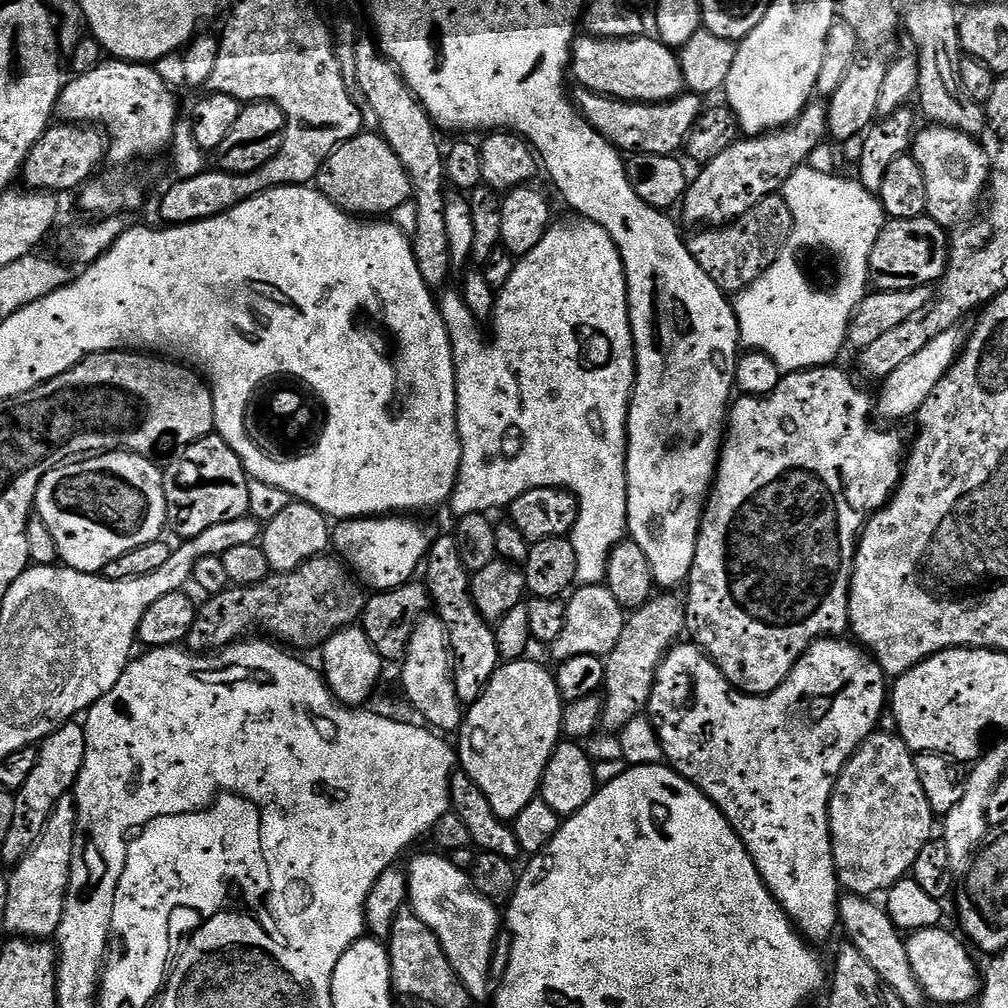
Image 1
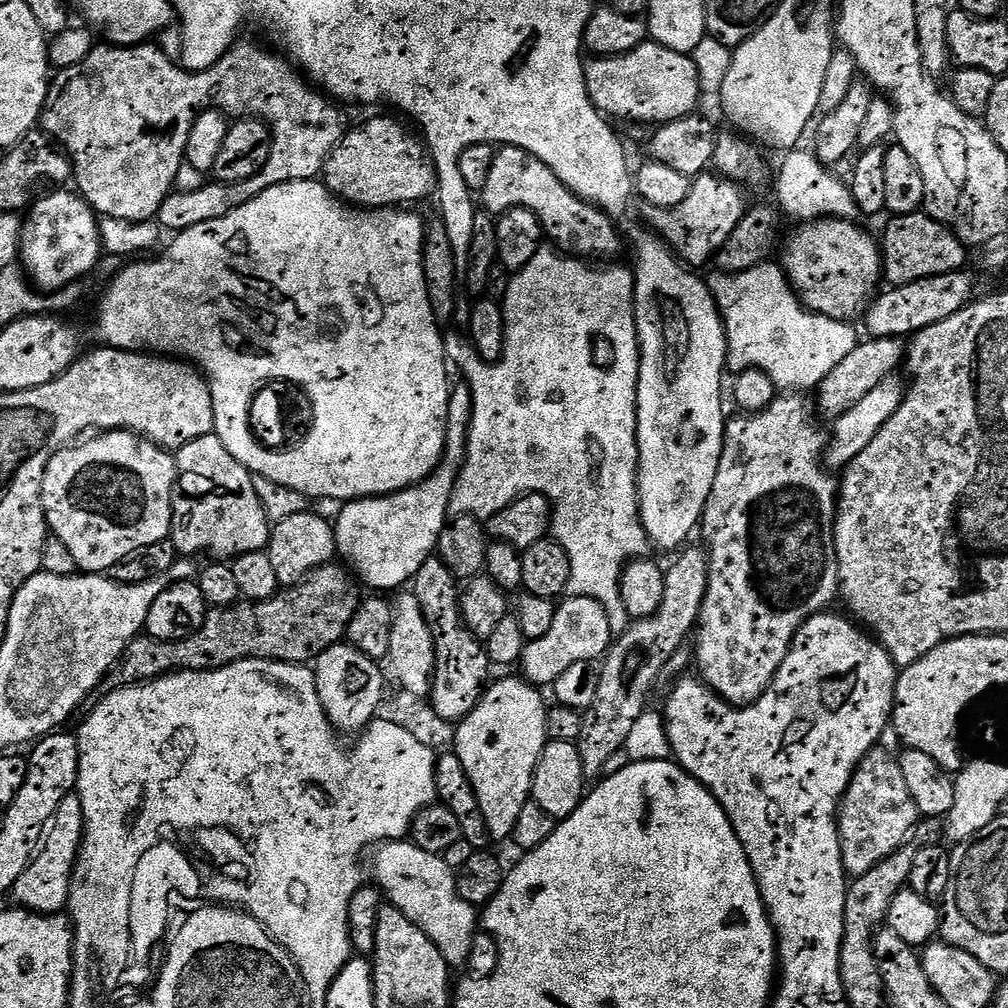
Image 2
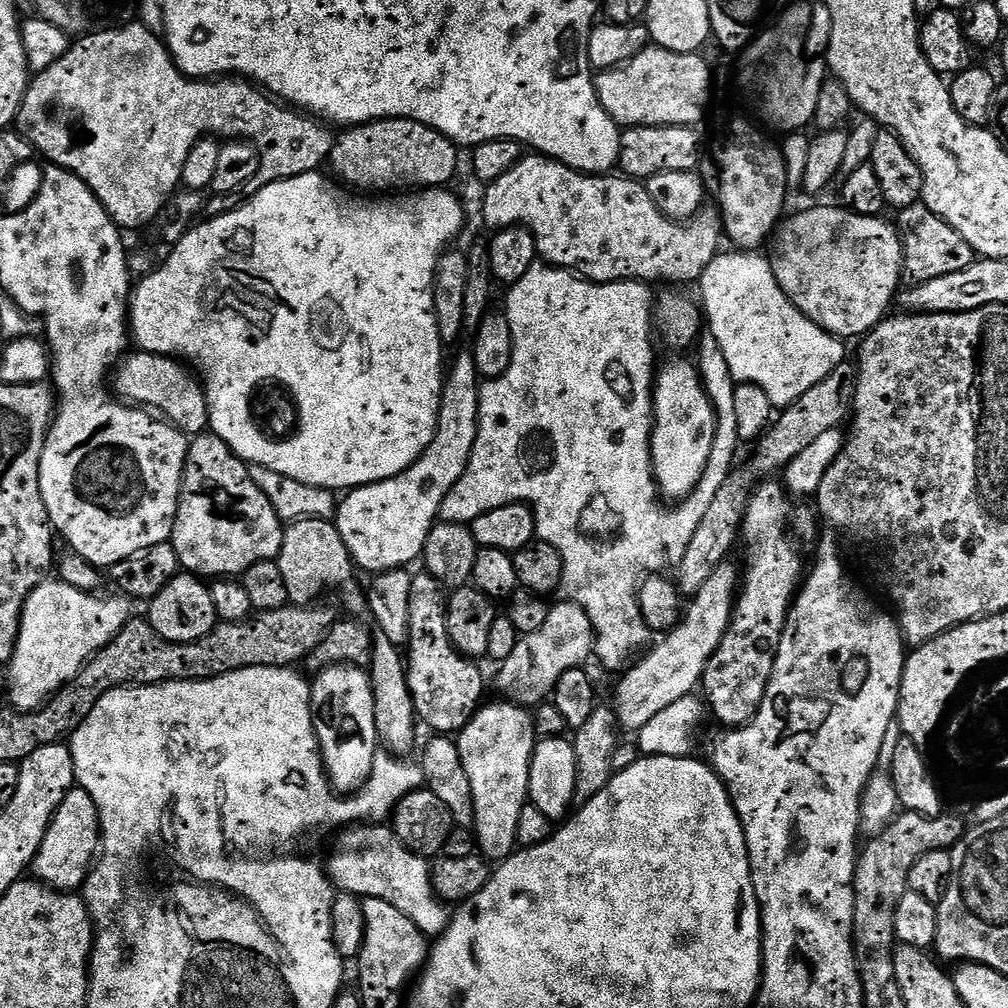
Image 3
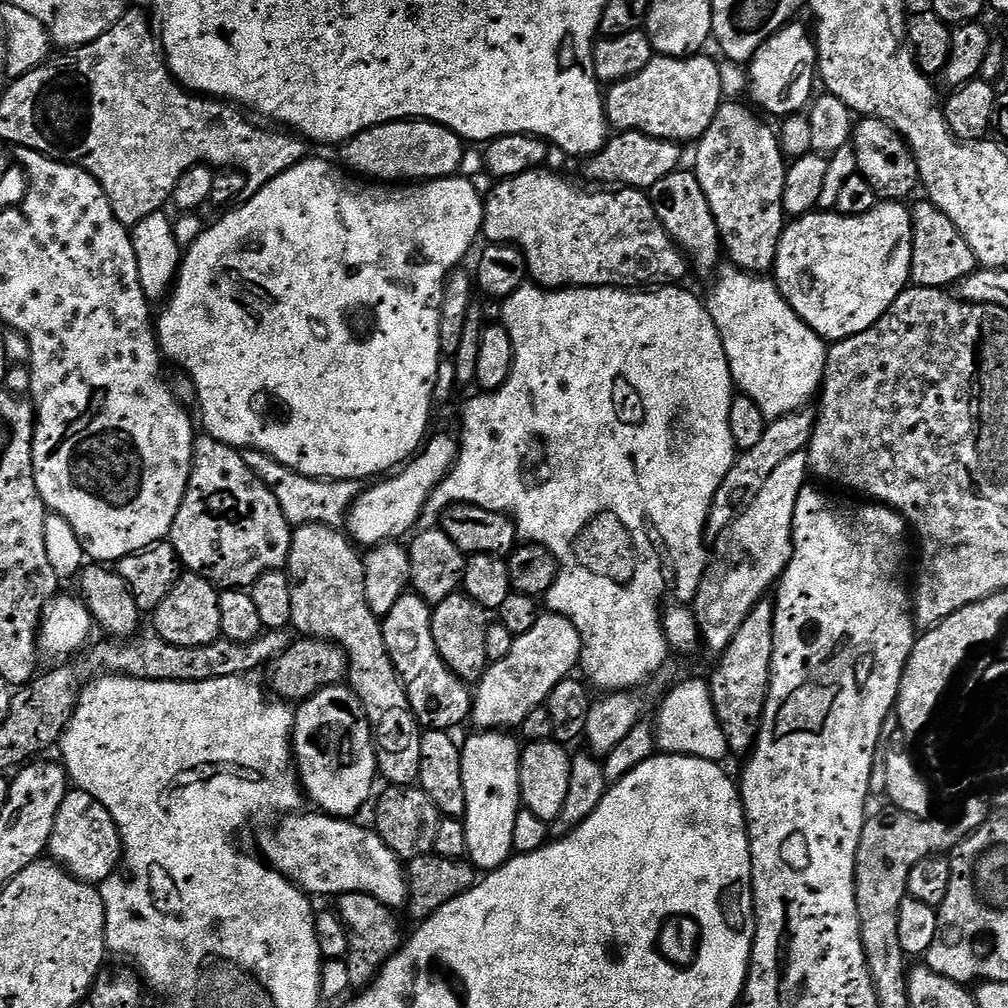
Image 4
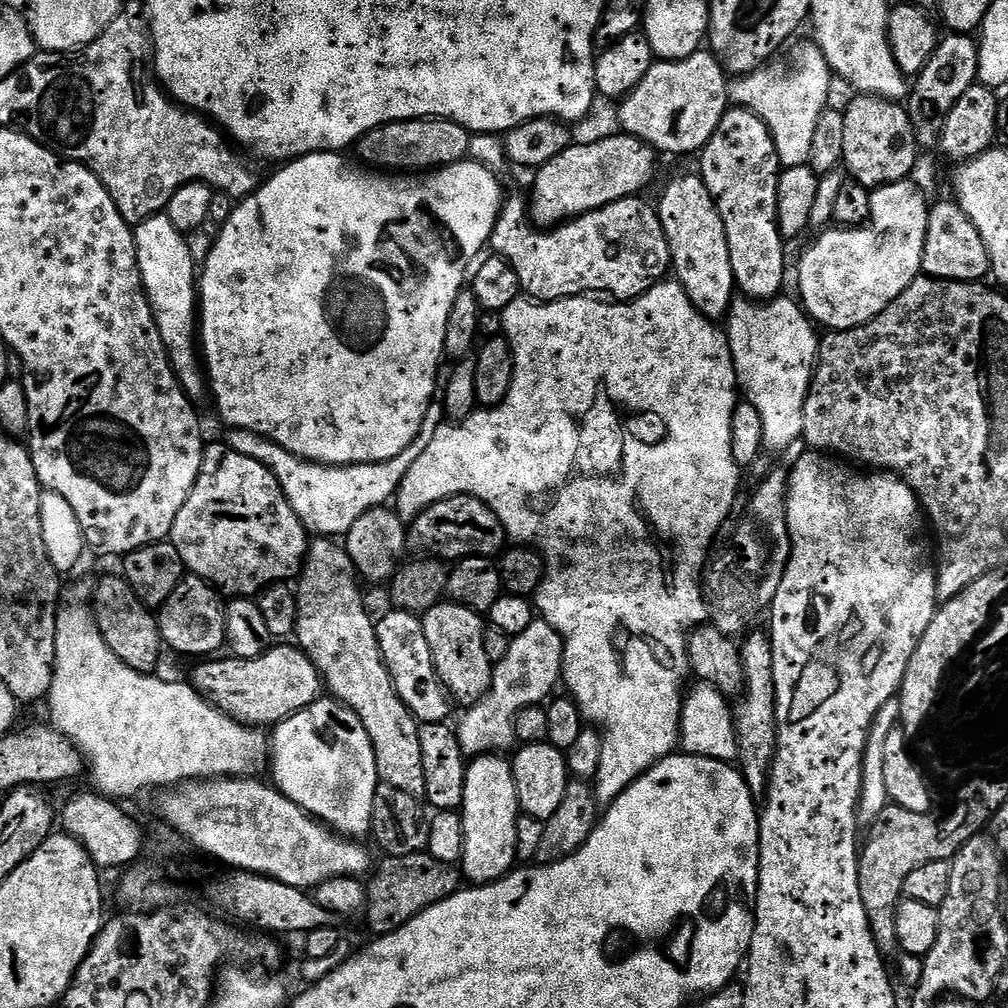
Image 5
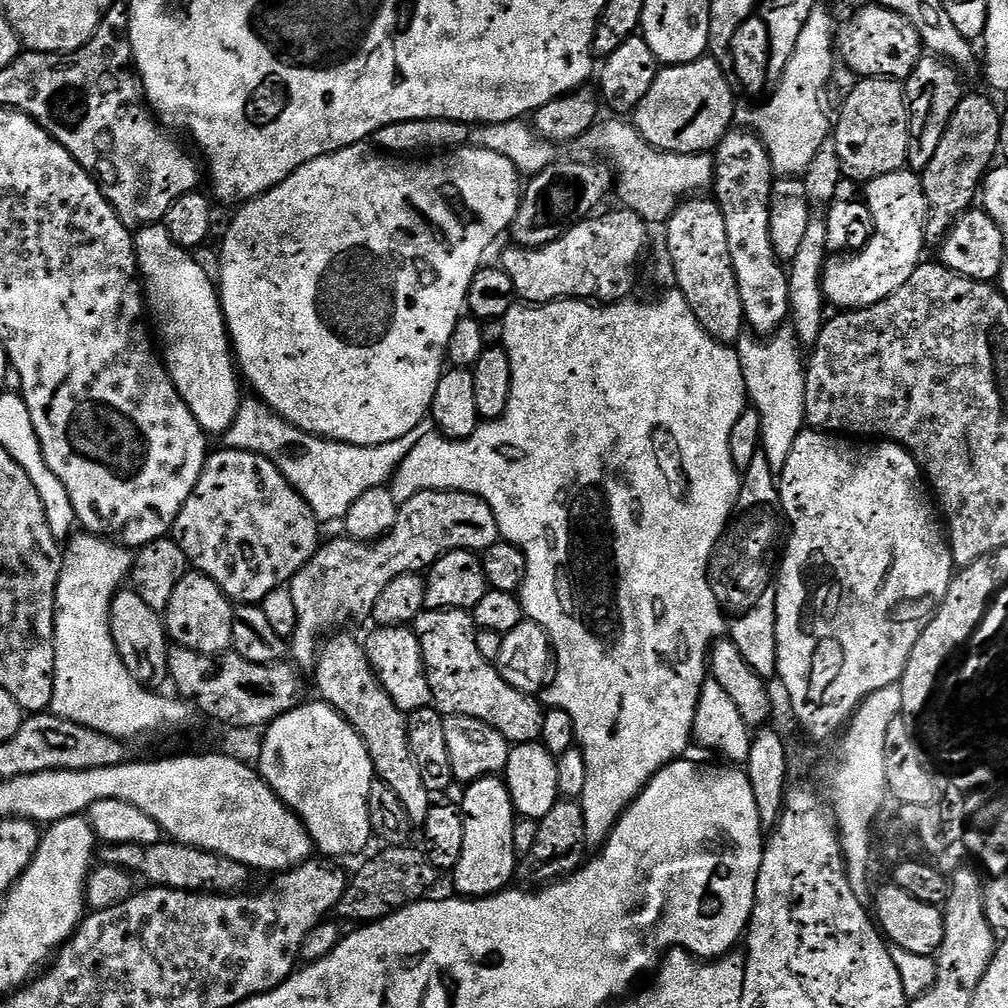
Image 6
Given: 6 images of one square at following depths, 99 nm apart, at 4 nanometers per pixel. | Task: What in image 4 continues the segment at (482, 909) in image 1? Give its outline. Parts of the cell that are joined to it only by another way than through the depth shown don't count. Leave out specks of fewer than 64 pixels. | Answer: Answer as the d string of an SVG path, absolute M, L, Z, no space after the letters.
M316 810L311 811L285 815L276 832L270 833L264 840L263 859L277 872L287 876L297 888L313 897L339 898L347 892L361 892L378 898L378 902L386 908L403 909L409 897L408 881L405 865L400 857L394 854L394 850L390 850L390 846L386 846L386 842L382 842L382 838L371 827L363 828L360 824L352 824L356 822L348 818L337 818Z

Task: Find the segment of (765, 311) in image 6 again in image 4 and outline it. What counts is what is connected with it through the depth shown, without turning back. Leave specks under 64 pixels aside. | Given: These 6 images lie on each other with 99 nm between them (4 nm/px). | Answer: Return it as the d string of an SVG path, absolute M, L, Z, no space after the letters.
M742 102L721 103L718 114L714 114L714 122L710 122L710 130L700 137L696 148L696 165L694 171L702 186L702 194L706 194L706 202L710 202L710 210L714 214L714 222L720 231L720 242L735 267L743 272L768 274L776 267L778 242L786 227L784 211L784 183L788 177L786 155L781 148L781 137L768 124L763 124L757 113Z

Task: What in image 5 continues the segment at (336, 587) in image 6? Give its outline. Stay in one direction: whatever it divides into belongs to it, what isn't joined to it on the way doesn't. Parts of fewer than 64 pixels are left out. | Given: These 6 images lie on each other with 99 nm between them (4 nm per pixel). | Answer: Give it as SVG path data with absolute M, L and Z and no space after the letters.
M447 496L439 500L411 521L407 533L408 543L413 549L421 548L421 553L431 554L445 562L465 560L468 556L496 558L506 548L506 533L502 522L498 522L498 514L473 496Z

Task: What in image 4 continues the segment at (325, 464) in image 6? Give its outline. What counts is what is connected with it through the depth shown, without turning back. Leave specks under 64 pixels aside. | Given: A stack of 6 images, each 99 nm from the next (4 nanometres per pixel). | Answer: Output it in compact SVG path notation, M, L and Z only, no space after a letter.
M251 450L243 453L246 466L254 470L258 479L278 498L282 514L286 514L289 524L325 524L331 528L340 528L348 519L348 512L362 491L355 480L315 480L312 476L303 476L286 466L282 466L273 456Z

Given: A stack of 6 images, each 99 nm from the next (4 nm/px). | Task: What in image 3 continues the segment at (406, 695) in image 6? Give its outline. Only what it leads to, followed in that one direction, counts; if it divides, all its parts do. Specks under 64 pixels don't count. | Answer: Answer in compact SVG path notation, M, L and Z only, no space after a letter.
M427 570L417 571L410 586L410 626L406 645L408 685L419 723L429 724L436 734L459 733L480 711L485 699L484 676L476 665L479 663L463 656L454 642L450 642L447 613L448 596L445 589Z

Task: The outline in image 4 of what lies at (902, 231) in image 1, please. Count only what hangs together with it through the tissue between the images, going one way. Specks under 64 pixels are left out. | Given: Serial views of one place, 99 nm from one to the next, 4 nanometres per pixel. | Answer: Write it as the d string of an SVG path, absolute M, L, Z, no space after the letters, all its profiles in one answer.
M922 200L912 214L912 279L917 287L948 288L957 285L977 271L978 261L969 243L946 214L935 203Z

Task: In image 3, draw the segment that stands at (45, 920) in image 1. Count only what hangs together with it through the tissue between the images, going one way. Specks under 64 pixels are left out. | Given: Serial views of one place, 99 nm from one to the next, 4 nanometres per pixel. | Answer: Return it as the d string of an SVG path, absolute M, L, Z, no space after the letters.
M74 786L62 798L62 806L54 814L50 826L46 830L46 838L42 838L42 846L36 859L32 861L31 871L40 883L55 888L58 892L72 892L84 887L98 853L101 851L101 831L99 810L94 799L86 790Z

